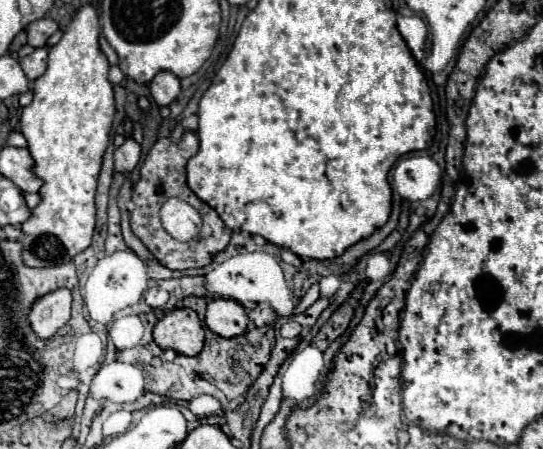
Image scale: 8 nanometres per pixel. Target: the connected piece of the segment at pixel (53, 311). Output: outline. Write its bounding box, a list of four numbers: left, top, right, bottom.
[30,288,70,338]

